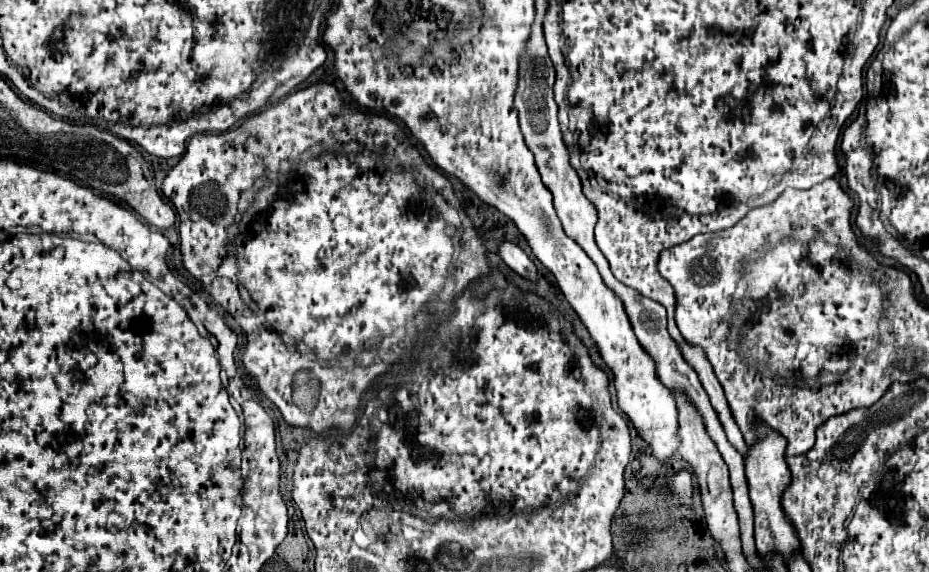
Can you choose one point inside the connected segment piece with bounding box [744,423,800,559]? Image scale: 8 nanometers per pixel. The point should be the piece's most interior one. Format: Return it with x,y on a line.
766,471

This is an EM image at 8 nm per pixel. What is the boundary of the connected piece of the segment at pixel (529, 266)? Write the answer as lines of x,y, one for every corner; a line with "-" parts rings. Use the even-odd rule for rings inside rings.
504,241
500,243
498,247
498,253
502,257
502,261
512,269
516,271
518,275
534,281
536,279
536,267
534,263
528,259
528,255
516,245
516,243
510,243
510,241

